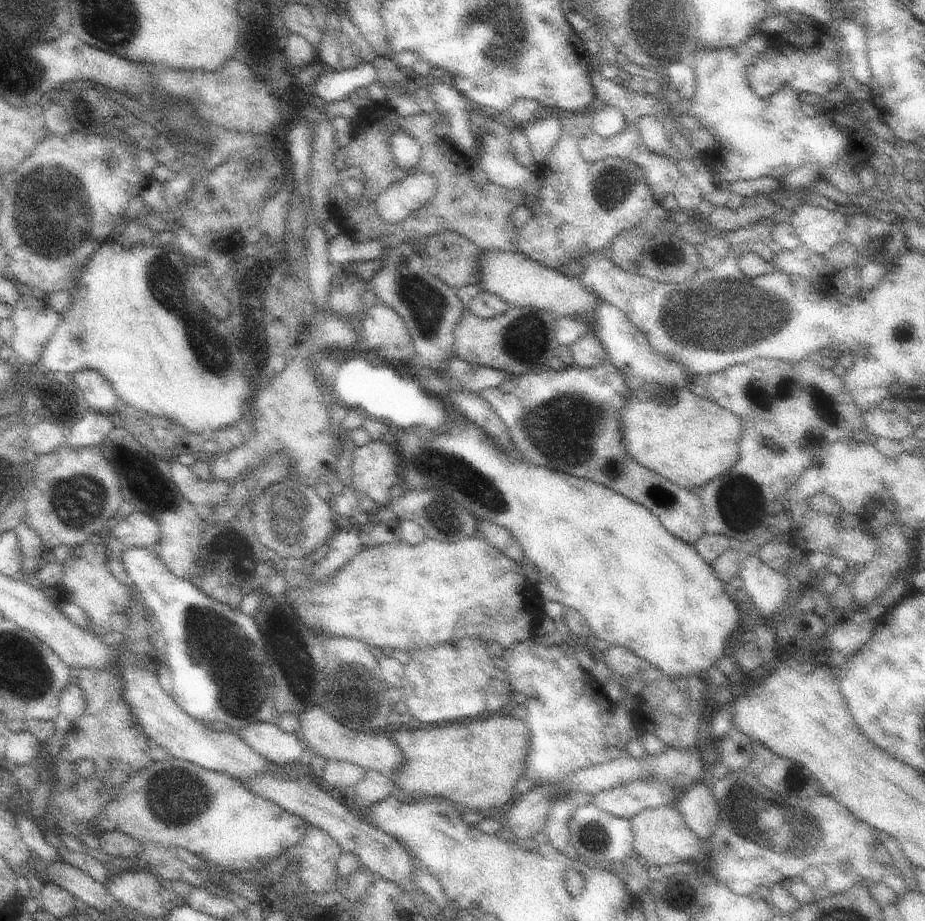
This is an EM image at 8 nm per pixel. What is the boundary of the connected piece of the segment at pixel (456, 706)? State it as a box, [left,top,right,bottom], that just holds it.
[401,638,493,726]

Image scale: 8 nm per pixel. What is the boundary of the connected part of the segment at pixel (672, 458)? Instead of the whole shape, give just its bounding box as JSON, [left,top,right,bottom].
[619,384,741,492]

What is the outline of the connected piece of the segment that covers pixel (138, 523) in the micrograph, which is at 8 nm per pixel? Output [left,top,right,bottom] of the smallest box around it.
[111,510,161,554]

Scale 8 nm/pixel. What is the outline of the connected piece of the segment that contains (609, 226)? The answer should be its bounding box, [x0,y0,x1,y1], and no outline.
[517,108,655,270]

